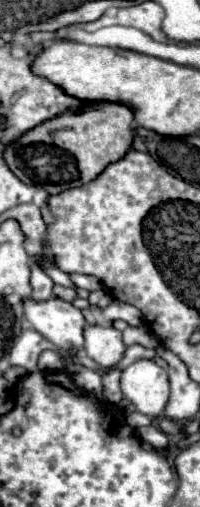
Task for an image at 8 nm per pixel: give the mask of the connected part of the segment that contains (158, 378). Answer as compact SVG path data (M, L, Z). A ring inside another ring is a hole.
M141 358L121 372L121 392L135 408L151 418L163 414L169 400L167 372L153 360Z

